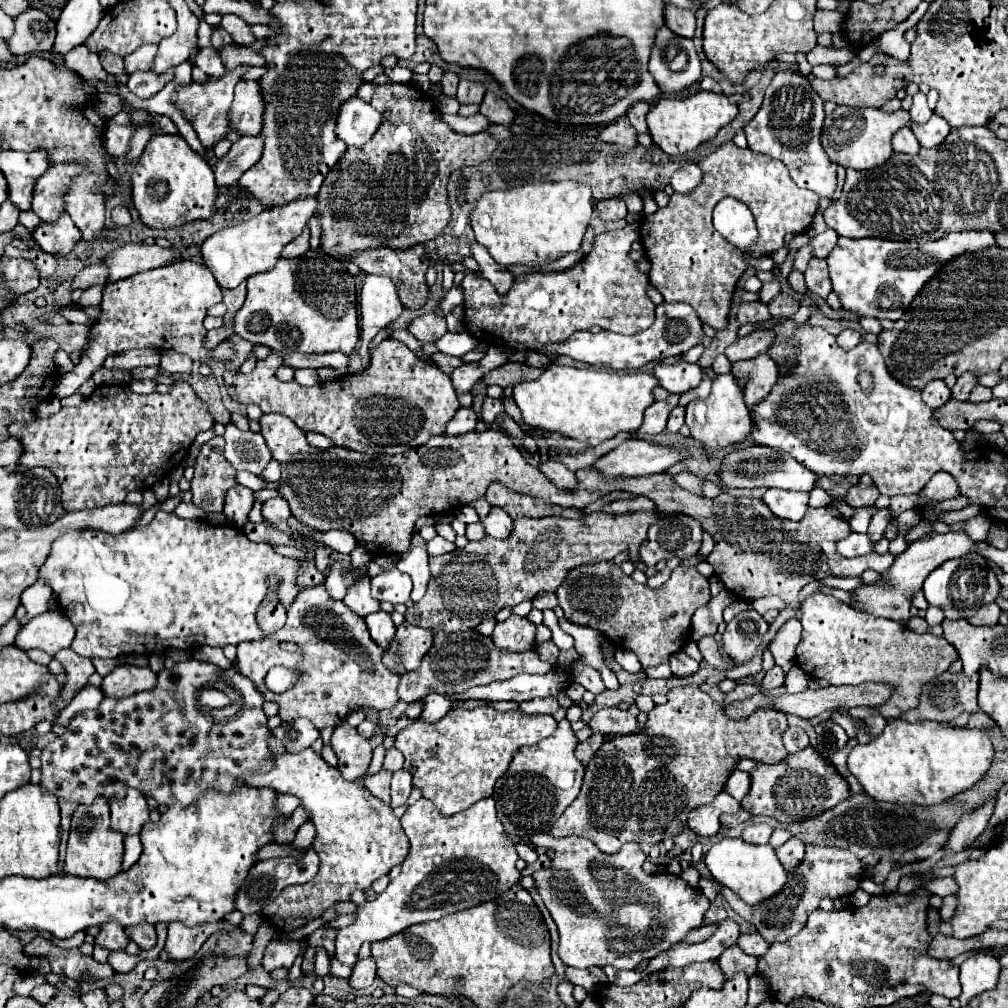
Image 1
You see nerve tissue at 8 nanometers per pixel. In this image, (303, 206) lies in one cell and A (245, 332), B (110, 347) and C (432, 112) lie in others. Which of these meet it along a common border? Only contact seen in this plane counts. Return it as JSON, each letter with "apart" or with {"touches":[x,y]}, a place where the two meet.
{"A":{"touches":[264,271]},"B":{"touches":[212,275]},"C":{"touches":[316,206]}}

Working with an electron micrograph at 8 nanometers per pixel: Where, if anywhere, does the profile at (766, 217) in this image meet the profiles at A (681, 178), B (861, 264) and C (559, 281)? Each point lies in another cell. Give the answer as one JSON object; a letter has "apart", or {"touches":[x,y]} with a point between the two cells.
{"A":{"touches":[698,186]},"B":"apart","C":{"touches":[639,230]}}

